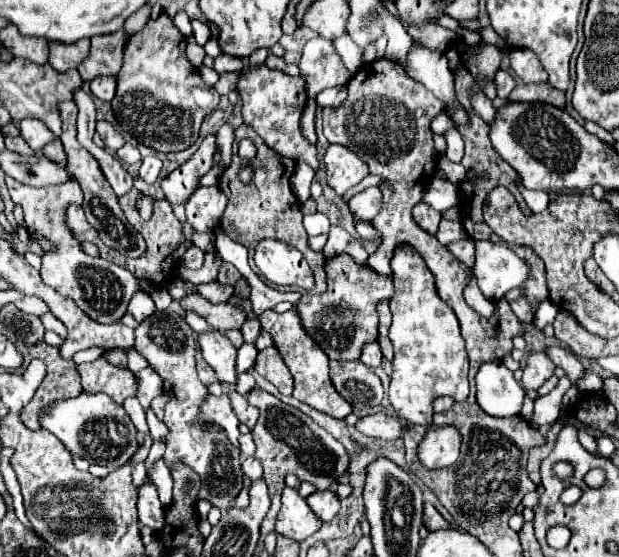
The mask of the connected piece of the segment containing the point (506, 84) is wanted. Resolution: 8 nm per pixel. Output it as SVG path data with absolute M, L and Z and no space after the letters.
M499 69L496 72L494 82L496 82L498 98L502 98L502 100L508 100L510 92L516 88L516 82L514 82L514 78L512 78L508 72Z

